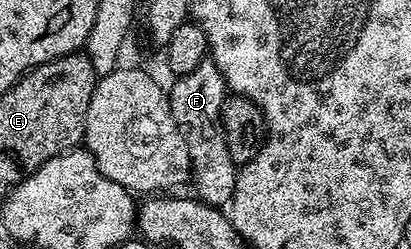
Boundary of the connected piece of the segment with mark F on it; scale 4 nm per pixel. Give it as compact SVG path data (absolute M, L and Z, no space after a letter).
M208 59L201 63L189 75L175 77L169 85L171 98L171 118L179 124L185 143L189 147L191 160L191 181L195 190L194 196L206 205L227 207L231 204L231 196L235 190L237 166L229 155L229 147L223 134L221 109L229 90L215 62Z

